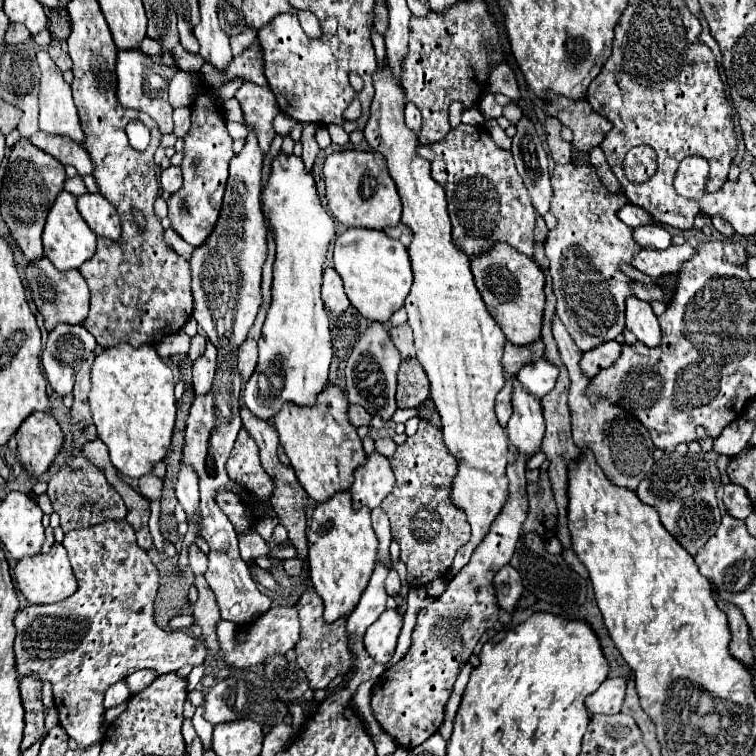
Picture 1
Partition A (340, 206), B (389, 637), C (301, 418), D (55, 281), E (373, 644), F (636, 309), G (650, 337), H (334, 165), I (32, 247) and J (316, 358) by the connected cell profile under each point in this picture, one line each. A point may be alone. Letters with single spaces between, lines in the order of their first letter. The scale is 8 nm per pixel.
A H
B E
C
D
F G
I
J

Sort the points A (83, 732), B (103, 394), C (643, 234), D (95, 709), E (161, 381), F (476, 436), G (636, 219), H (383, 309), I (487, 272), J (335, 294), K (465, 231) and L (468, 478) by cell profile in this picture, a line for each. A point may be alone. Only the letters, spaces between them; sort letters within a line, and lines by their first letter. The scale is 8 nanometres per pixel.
A D
B E
C
F L
G
H
I
J
K

